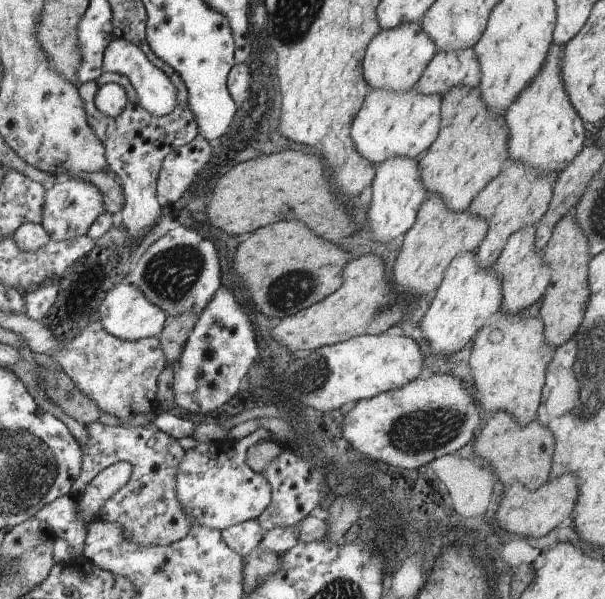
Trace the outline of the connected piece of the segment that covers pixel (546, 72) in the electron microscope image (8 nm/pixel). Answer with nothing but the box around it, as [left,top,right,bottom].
[503,44,583,172]

